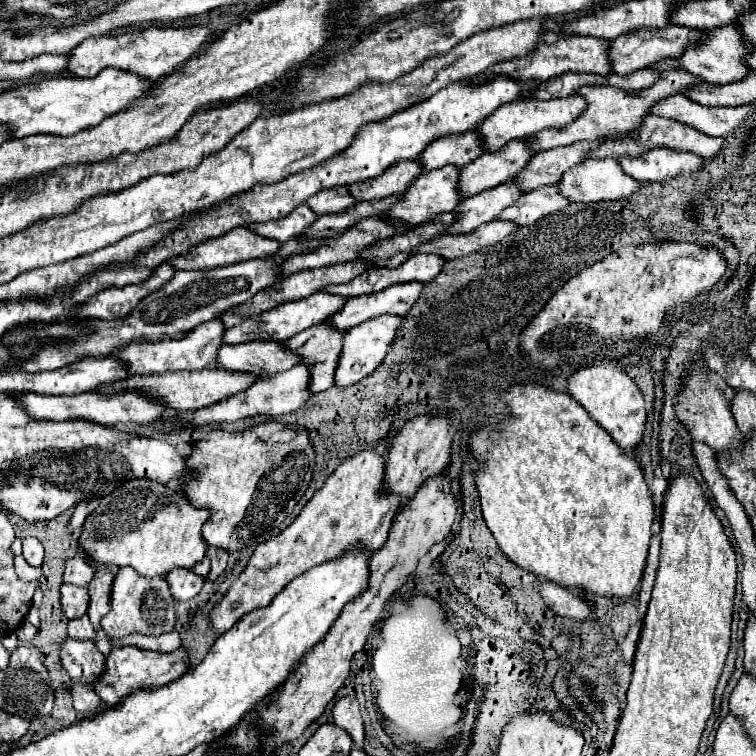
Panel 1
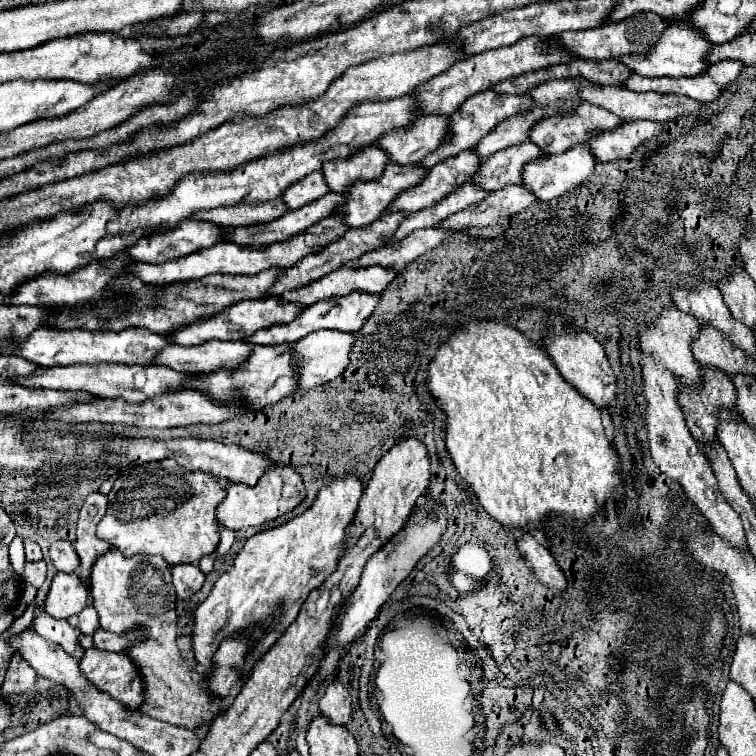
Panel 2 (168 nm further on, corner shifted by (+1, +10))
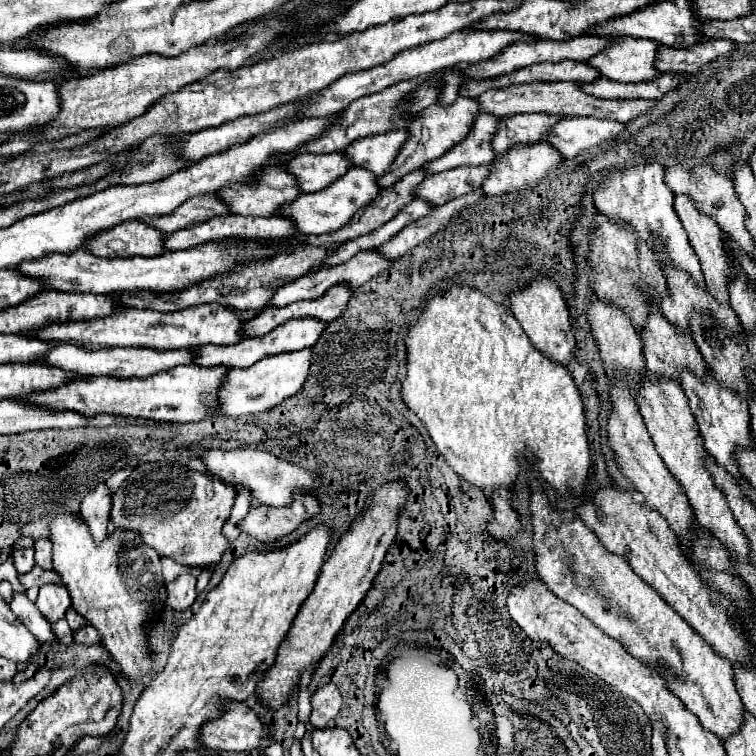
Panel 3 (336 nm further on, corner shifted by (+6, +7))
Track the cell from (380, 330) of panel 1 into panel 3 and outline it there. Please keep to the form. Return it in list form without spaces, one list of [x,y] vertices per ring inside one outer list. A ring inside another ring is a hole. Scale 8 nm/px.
[[[302,349],[294,353],[282,353],[264,357],[248,369],[230,369],[218,387],[218,405],[220,415],[240,417],[250,413],[262,413],[282,403],[286,397],[292,397],[300,391],[308,377],[308,367],[312,363],[312,349]]]

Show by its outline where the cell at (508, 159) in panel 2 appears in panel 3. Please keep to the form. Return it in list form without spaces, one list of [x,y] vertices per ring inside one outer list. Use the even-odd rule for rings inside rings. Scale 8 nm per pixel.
[[[478,165],[478,167],[458,167],[436,175],[428,175],[424,183],[416,187],[416,197],[438,207],[446,201],[476,191],[488,173],[490,165]]]

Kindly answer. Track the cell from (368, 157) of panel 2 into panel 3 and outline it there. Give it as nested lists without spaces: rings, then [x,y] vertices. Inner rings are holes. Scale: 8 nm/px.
[[[328,153],[328,155],[296,155],[290,161],[290,173],[294,175],[302,193],[314,193],[334,179],[342,177],[350,169],[350,161],[342,153]]]

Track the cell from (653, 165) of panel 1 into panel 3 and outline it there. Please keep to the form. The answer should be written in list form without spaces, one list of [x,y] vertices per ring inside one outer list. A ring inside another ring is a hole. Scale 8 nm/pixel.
[[[562,117],[558,123],[554,123],[554,131],[550,131],[548,143],[564,159],[574,159],[580,151],[616,137],[622,129],[624,125],[618,121],[604,121],[594,117]]]

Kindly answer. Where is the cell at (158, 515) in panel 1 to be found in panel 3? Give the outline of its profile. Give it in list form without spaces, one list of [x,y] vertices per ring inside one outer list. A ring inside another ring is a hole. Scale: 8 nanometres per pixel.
[[[142,463],[114,493],[110,523],[140,533],[142,541],[148,547],[156,549],[162,557],[170,557],[176,563],[188,567],[210,567],[216,565],[222,559],[222,555],[230,549],[228,539],[222,535],[222,525],[230,517],[236,495],[238,491],[234,487],[222,483],[222,479],[214,479],[214,475],[198,473],[176,463]]]

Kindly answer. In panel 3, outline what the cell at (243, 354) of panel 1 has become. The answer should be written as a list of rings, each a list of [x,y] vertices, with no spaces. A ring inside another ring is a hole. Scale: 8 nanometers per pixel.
[[[58,345],[50,355],[46,355],[46,363],[50,367],[58,367],[64,371],[72,371],[80,377],[94,377],[94,375],[110,375],[118,379],[146,379],[150,375],[156,375],[160,371],[174,369],[178,365],[190,365],[192,363],[192,353],[188,349],[174,349],[174,351],[152,351],[144,347],[114,347],[114,349],[98,349],[98,351],[88,351],[80,349],[74,345]]]

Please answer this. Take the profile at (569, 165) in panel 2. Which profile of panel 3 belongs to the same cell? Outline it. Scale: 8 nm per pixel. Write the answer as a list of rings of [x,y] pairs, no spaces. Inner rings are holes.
[[[526,143],[526,145],[518,145],[518,147],[510,147],[510,151],[496,155],[490,163],[490,175],[482,181],[482,191],[486,195],[506,195],[510,191],[526,191],[530,187],[536,187],[540,183],[540,179],[552,171],[558,163],[562,161],[562,157],[558,155],[558,151],[554,151],[552,145],[548,143]]]

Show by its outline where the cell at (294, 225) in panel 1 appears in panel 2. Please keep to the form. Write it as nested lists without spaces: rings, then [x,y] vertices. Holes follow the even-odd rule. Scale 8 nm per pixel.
[[[279,198],[279,200],[269,200],[263,204],[237,204],[231,208],[213,208],[211,212],[197,212],[195,218],[215,222],[219,226],[237,228],[237,226],[267,224],[271,220],[277,220],[285,212],[289,212],[289,208]]]

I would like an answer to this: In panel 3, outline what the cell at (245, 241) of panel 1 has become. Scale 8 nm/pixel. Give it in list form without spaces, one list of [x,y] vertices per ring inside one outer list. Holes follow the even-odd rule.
[[[122,223],[114,231],[102,231],[88,251],[98,257],[154,257],[164,253],[164,233],[146,223]]]

